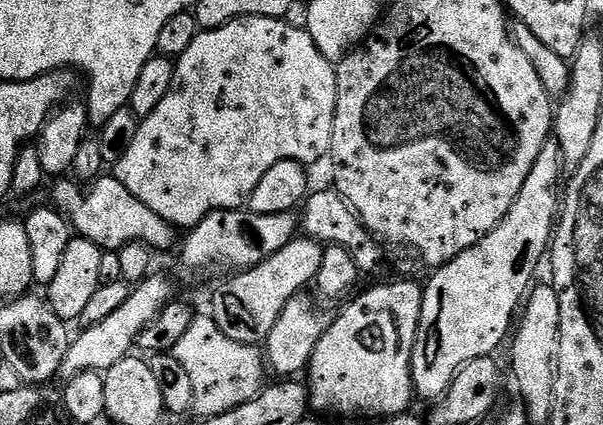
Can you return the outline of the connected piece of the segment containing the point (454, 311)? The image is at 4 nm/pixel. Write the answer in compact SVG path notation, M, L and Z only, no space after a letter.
M549 140L541 148L537 160L533 160L533 172L521 184L521 192L509 208L505 220L490 230L475 246L461 252L453 261L438 267L435 274L423 286L423 303L419 317L419 331L415 337L415 347L411 353L411 384L416 395L423 398L440 399L451 387L455 374L475 357L494 355L499 345L508 341L513 330L513 319L526 299L539 270L539 261L544 261L553 241L553 231L557 225L557 215L561 210L561 183L565 178L563 157L559 144Z

